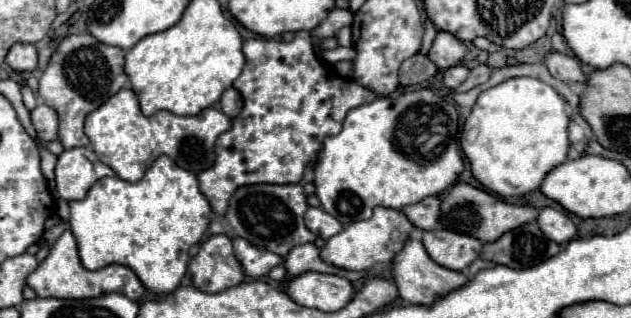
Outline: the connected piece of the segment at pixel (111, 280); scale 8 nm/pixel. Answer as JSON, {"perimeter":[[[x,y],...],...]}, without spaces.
{"perimeter":[[[65,230],[57,242],[51,246],[49,256],[37,266],[35,272],[31,272],[27,276],[27,286],[35,290],[35,294],[39,298],[69,298],[69,300],[81,300],[81,298],[97,298],[101,294],[109,294],[109,292],[117,292],[117,294],[125,294],[131,300],[139,300],[145,294],[143,284],[139,282],[139,278],[135,276],[135,272],[127,266],[121,264],[111,264],[105,266],[101,270],[89,272],[81,266],[79,254],[77,254],[77,242],[71,234],[71,230]]]}

